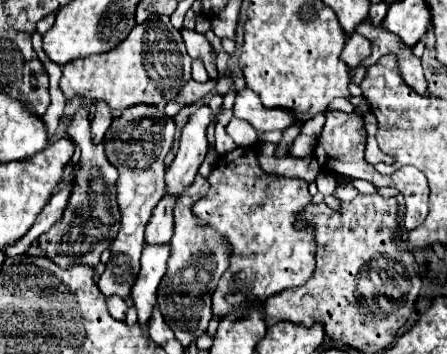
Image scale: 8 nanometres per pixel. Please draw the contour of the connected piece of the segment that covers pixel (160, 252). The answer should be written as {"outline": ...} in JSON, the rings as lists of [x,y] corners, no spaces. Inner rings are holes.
{"outline":[[[145,244],[143,248],[141,272],[131,292],[131,298],[135,300],[135,308],[139,314],[139,326],[145,326],[151,316],[151,308],[157,298],[157,286],[165,276],[169,254],[169,244]]]}

